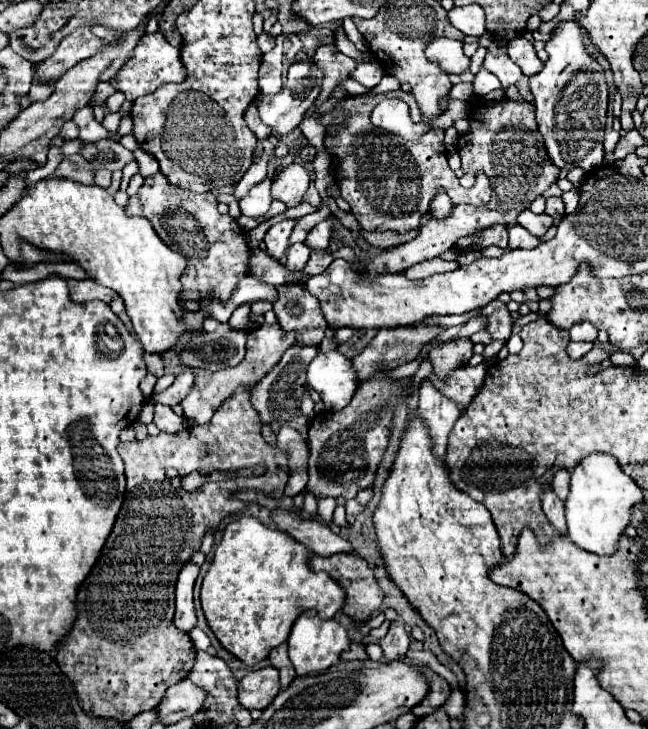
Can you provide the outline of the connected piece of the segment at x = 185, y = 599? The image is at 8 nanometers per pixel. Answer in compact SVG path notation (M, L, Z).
M185 563L177 579L177 611L175 611L175 625L181 631L191 631L197 623L195 607L193 607L193 585L199 575L199 567L195 563Z

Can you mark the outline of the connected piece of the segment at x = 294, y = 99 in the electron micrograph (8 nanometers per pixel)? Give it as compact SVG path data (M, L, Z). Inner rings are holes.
M307 61L307 81L301 79L301 89L283 89L279 95L266 95L259 104L261 121L267 123L277 135L287 135L293 131L303 119L307 109L315 103L321 93L321 79L325 73L315 65L315 61Z

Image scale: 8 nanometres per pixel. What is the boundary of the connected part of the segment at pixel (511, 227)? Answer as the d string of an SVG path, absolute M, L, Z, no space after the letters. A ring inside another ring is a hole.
M517 223L509 224L507 229L509 236L508 247L511 247L511 249L533 249L541 243L539 237L527 233L527 231Z

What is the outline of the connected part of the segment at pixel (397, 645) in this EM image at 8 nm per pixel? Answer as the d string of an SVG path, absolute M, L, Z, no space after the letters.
M393 623L389 633L379 641L385 663L403 661L407 649L409 649L409 641L411 639L409 639L409 633L403 629L403 623Z

